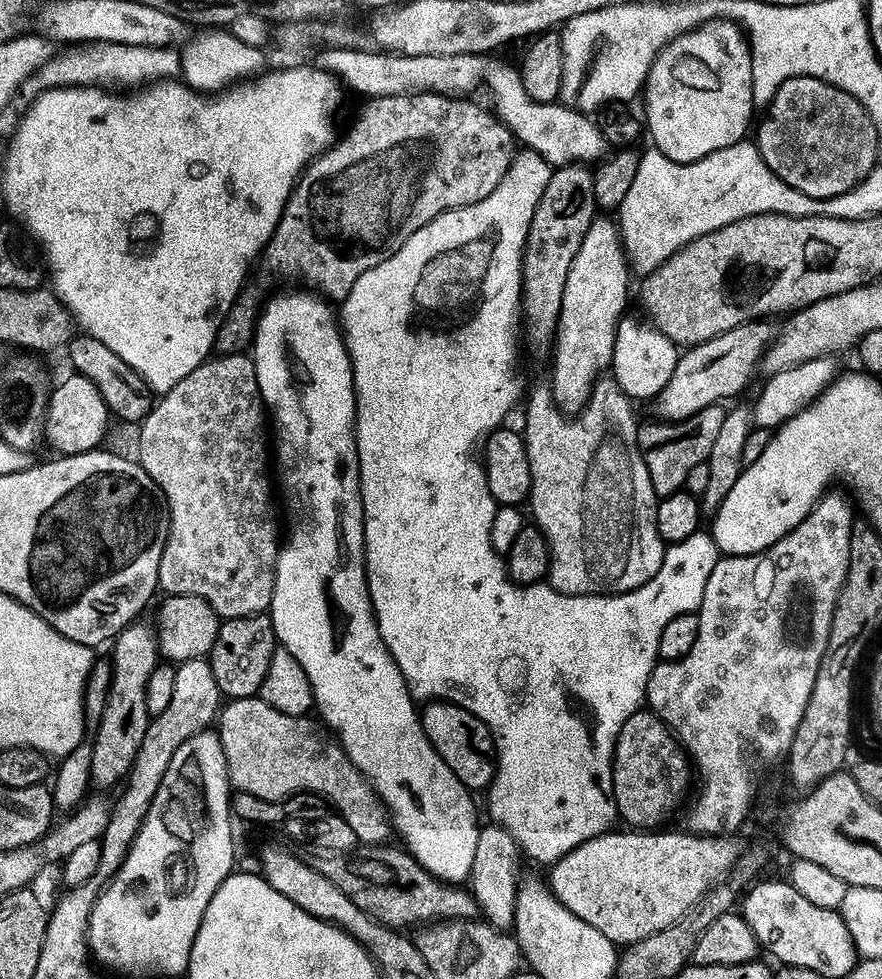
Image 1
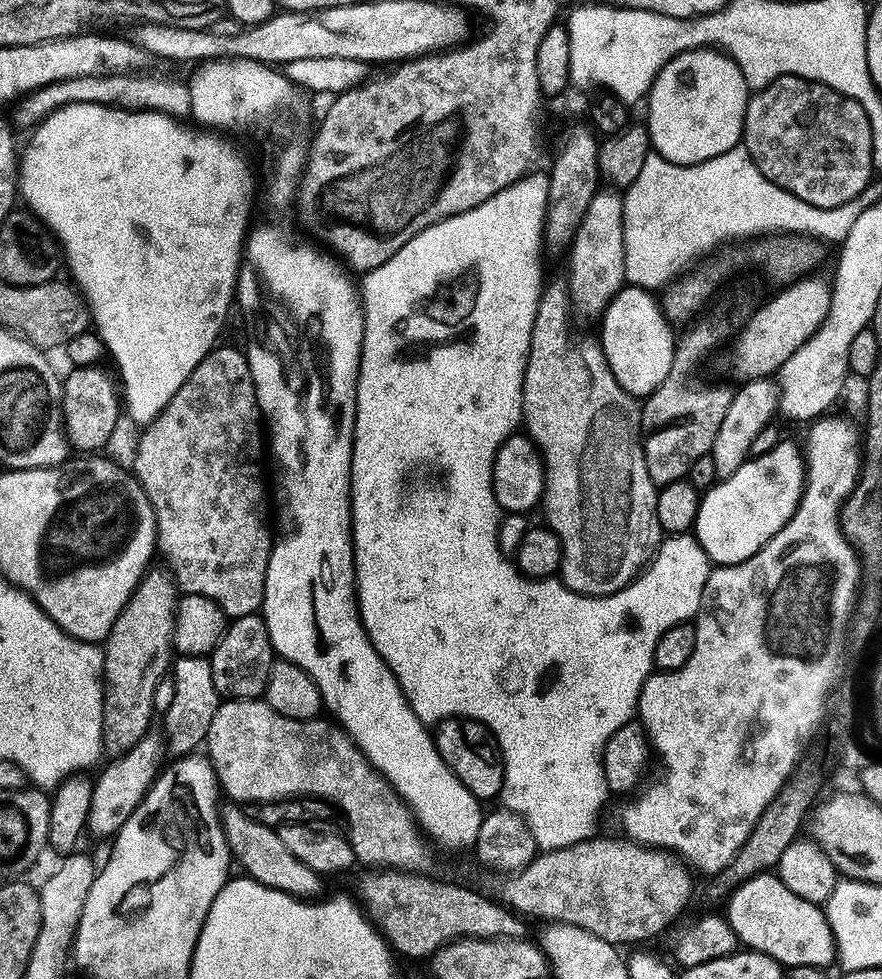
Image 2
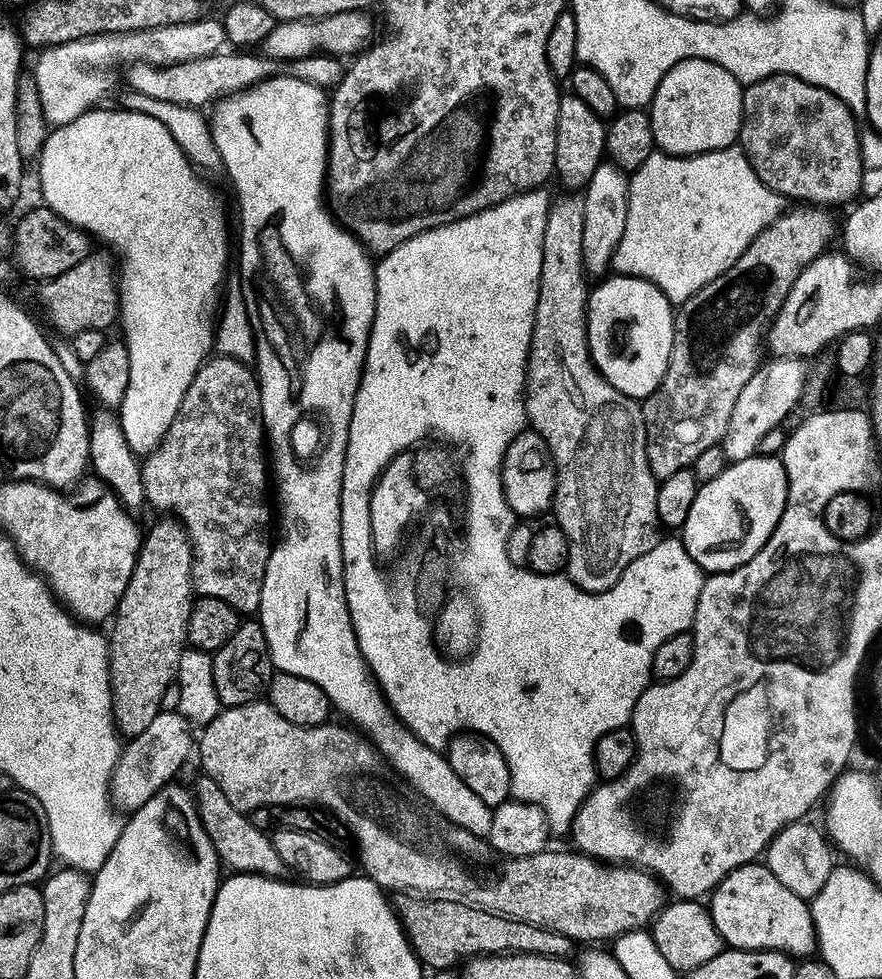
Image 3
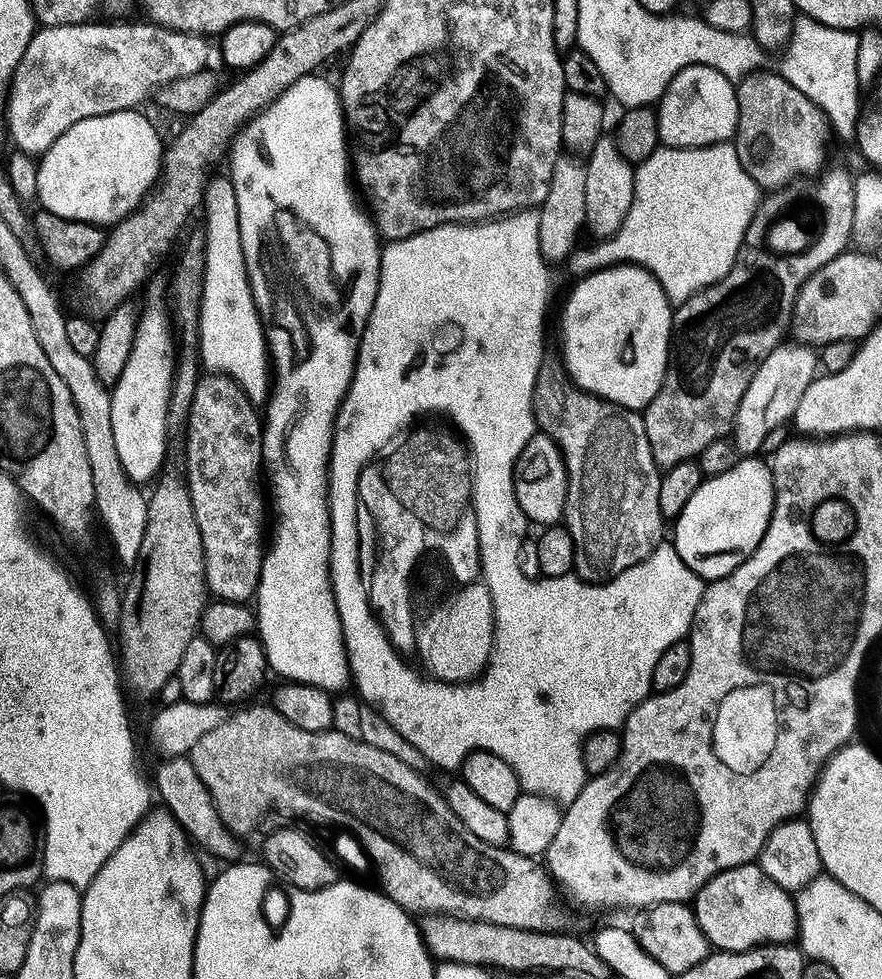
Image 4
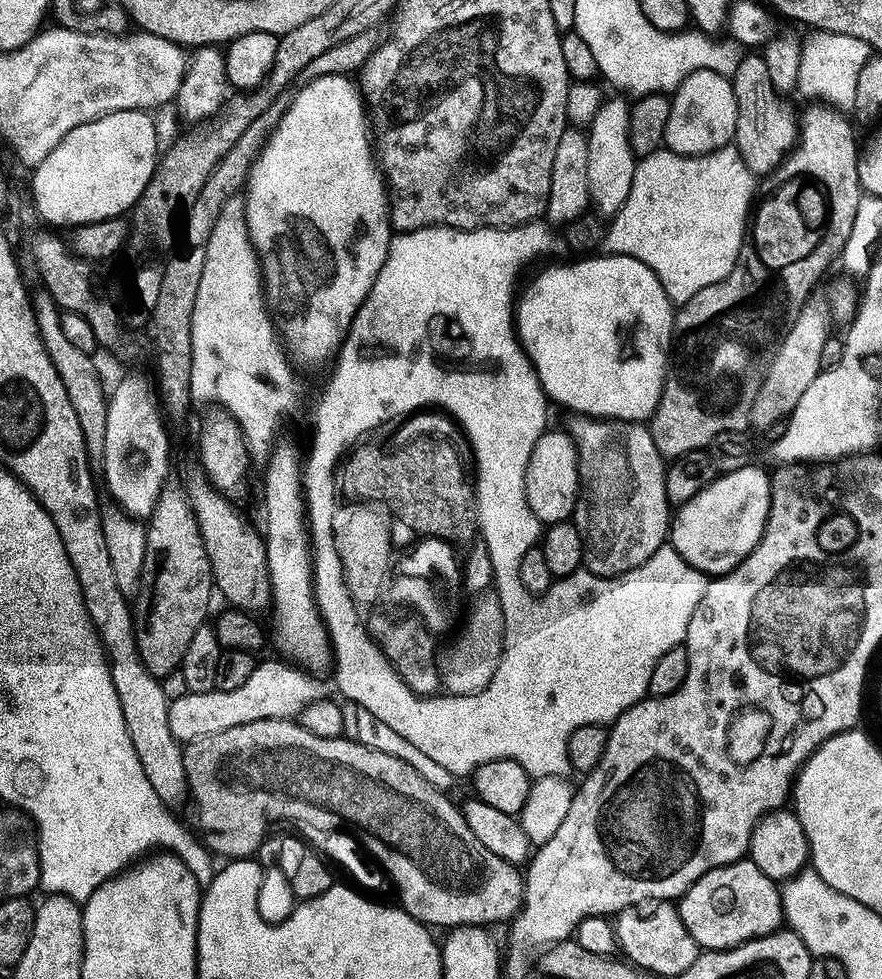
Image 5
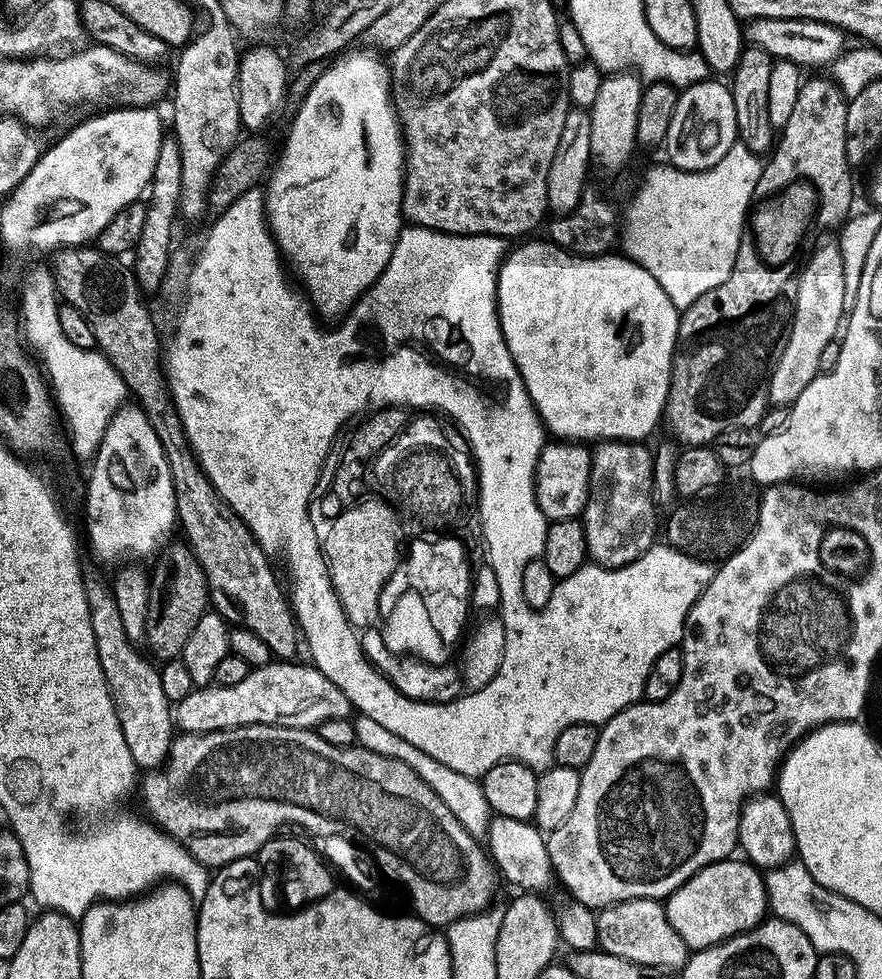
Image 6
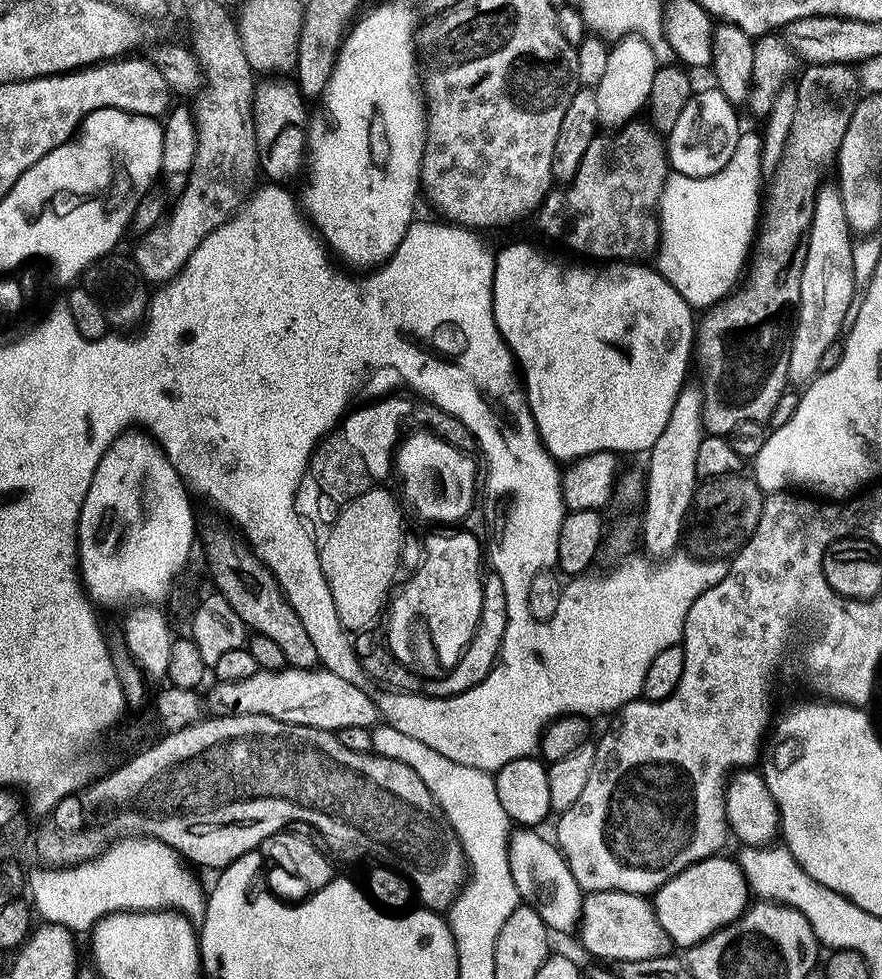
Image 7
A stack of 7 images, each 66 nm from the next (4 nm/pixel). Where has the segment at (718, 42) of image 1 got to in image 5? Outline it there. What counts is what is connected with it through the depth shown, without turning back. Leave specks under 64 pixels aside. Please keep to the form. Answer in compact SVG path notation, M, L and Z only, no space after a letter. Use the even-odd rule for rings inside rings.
M698 69L675 88L663 143L667 151L680 156L705 156L707 152L717 152L733 143L737 118L731 79L708 69Z

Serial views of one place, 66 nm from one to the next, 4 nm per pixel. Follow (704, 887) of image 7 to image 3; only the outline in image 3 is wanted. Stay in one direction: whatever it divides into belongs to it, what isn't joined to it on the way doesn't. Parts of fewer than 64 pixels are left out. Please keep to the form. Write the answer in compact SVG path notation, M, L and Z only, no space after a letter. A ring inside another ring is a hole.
M753 862L738 866L710 893L710 911L712 921L718 930L721 941L729 949L763 950L765 952L785 952L793 958L808 958L817 951L816 927L812 921L812 910L809 901L803 900L794 890L782 886L778 878L768 869L767 863Z

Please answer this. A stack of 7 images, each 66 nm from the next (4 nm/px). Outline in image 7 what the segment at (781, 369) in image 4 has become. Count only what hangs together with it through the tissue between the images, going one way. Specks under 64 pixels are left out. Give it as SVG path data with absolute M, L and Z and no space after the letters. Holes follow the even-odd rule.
M828 182L821 183L812 201L812 225L804 244L804 265L800 279L800 303L794 317L788 378L804 386L819 373L818 362L831 343L842 336L842 322L854 308L858 293L854 280L854 234L848 227L844 193Z

